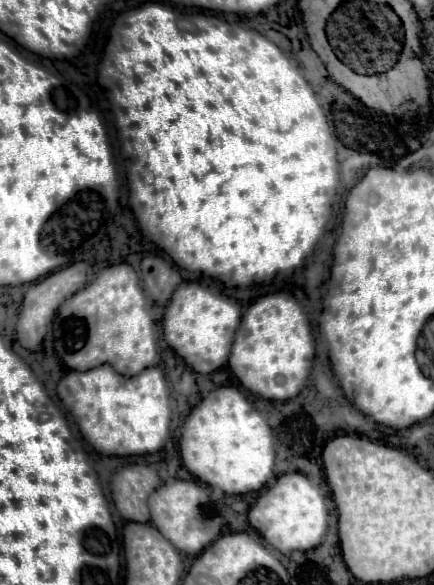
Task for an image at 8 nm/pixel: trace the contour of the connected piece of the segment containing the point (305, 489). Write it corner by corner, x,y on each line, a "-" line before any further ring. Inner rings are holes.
286,473
278,477
276,485
266,489
258,503
250,509
250,525
260,531
268,545
280,553
308,551
322,543
328,531
328,511
324,505
324,495
318,485
314,485
302,473

